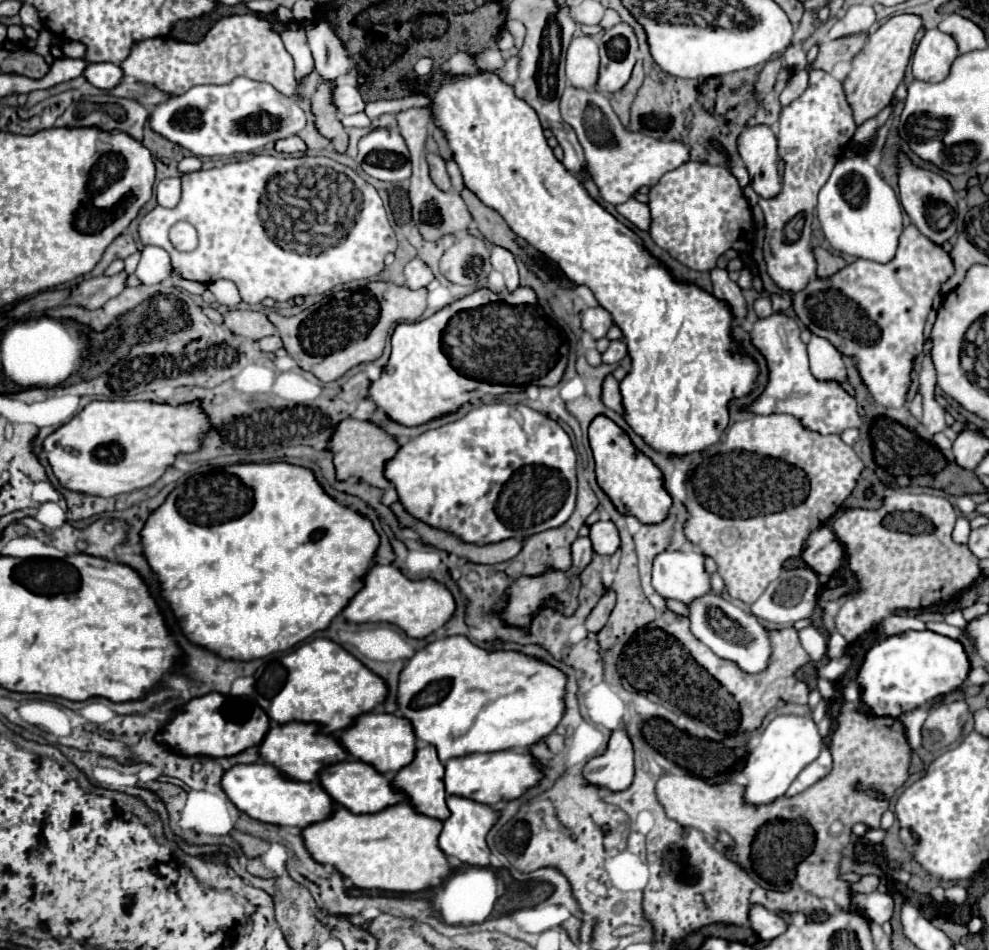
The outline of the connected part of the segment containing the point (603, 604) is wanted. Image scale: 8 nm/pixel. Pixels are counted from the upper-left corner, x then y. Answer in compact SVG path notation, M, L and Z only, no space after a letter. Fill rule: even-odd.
M605 591L603 597L599 599L597 607L591 611L589 619L585 621L587 631L589 631L589 633L599 633L599 631L605 627L609 615L611 615L611 611L613 611L613 607L615 607L615 593L613 593L613 591Z

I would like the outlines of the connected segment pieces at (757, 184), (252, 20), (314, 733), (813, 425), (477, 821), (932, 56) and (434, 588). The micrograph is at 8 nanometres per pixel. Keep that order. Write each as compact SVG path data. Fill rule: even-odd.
M747 127L737 139L737 151L749 171L753 191L763 199L773 199L781 193L777 171L777 139L771 127Z
M231 15L217 21L201 43L181 43L173 39L147 39L135 43L131 55L121 63L125 75L141 83L149 83L171 95L181 95L195 85L229 83L235 77L249 77L271 83L279 93L295 97L297 81L293 73L293 59L287 53L281 37L273 31L269 21L255 15ZM229 51L229 53L227 53Z
M273 723L265 735L265 739L259 745L259 757L265 763L273 763L281 771L281 775L289 775L289 779L297 781L313 781L317 779L317 773L331 765L347 759L347 751L329 735L319 733L319 727L313 723L285 723L277 725Z
M773 313L771 317L759 319L751 329L751 343L767 361L767 387L763 393L747 405L749 413L771 415L771 413L787 413L801 421L801 425L809 431L817 431L821 435L835 433L839 435L847 427L859 427L861 417L857 415L857 401L847 395L837 383L821 383L809 371L807 347L801 341L801 330L795 317L787 317L785 313Z
M447 797L447 807L451 815L449 819L443 821L443 831L439 835L439 849L447 857L455 857L461 863L489 867L489 847L485 843L485 835L497 821L497 813L491 807L485 807L481 803L473 803L471 799L461 799L461 797Z
M929 29L911 57L911 73L919 81L943 81L957 55L957 43L951 35L945 35L939 29Z
M371 565L363 577L363 587L353 595L353 599L343 609L343 617L349 623L391 623L403 629L409 637L423 639L443 627L455 611L455 601L445 585L423 579L407 579L395 565Z

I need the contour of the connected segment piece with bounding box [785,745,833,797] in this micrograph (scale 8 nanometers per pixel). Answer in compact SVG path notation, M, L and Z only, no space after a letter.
M823 745L821 755L819 755L813 763L809 763L809 767L805 767L805 769L797 775L797 779L791 783L791 787L789 787L789 791L787 791L785 795L787 795L787 797L793 797L793 795L805 791L805 789L811 787L815 781L823 779L823 777L831 771L831 765L833 765L831 751L829 751L827 745Z

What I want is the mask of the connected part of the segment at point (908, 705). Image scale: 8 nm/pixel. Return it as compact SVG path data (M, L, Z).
M903 631L891 635L865 651L855 675L861 701L879 717L899 717L925 701L951 693L969 675L969 659L963 645L933 631Z

